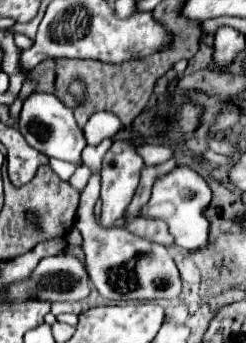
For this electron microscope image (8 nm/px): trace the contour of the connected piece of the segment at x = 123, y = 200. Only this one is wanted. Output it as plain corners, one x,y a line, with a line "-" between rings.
116,141
104,155
100,191
102,213
98,217
100,227
110,229
124,215
138,187
142,167
144,161
134,151
134,145
130,141

